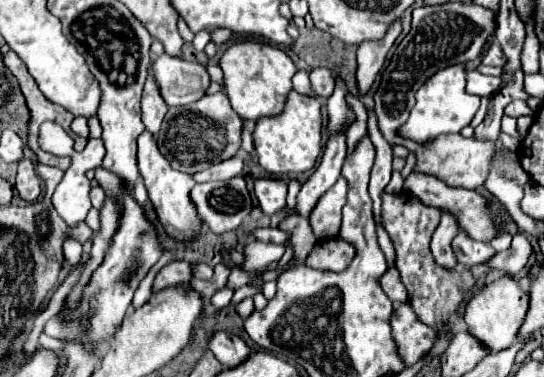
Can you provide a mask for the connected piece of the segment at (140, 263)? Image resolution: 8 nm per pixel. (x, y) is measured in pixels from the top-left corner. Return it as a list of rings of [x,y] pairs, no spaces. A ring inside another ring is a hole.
[[[126,195],[122,221],[114,237],[114,245],[110,247],[106,261],[94,271],[94,277],[86,287],[86,297],[82,297],[82,309],[78,309],[78,313],[74,313],[74,321],[70,321],[72,329],[66,329],[66,325],[62,325],[58,317],[52,317],[46,323],[44,333],[56,339],[82,339],[84,343],[90,345],[100,345],[102,341],[110,339],[116,327],[122,323],[122,317],[128,305],[132,303],[132,295],[138,289],[138,283],[146,277],[150,267],[160,257],[162,257],[162,249],[156,237],[156,229],[146,221],[142,207],[130,195]]]

